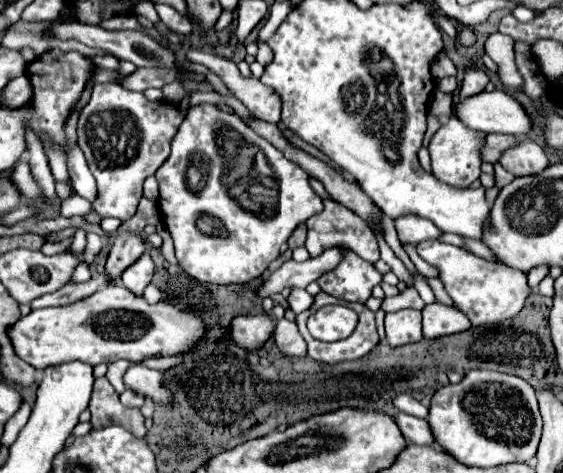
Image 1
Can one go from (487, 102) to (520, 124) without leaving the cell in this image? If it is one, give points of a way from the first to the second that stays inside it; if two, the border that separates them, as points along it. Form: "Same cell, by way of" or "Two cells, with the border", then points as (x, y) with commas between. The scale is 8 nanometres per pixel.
Same cell, by way of (512, 121)

